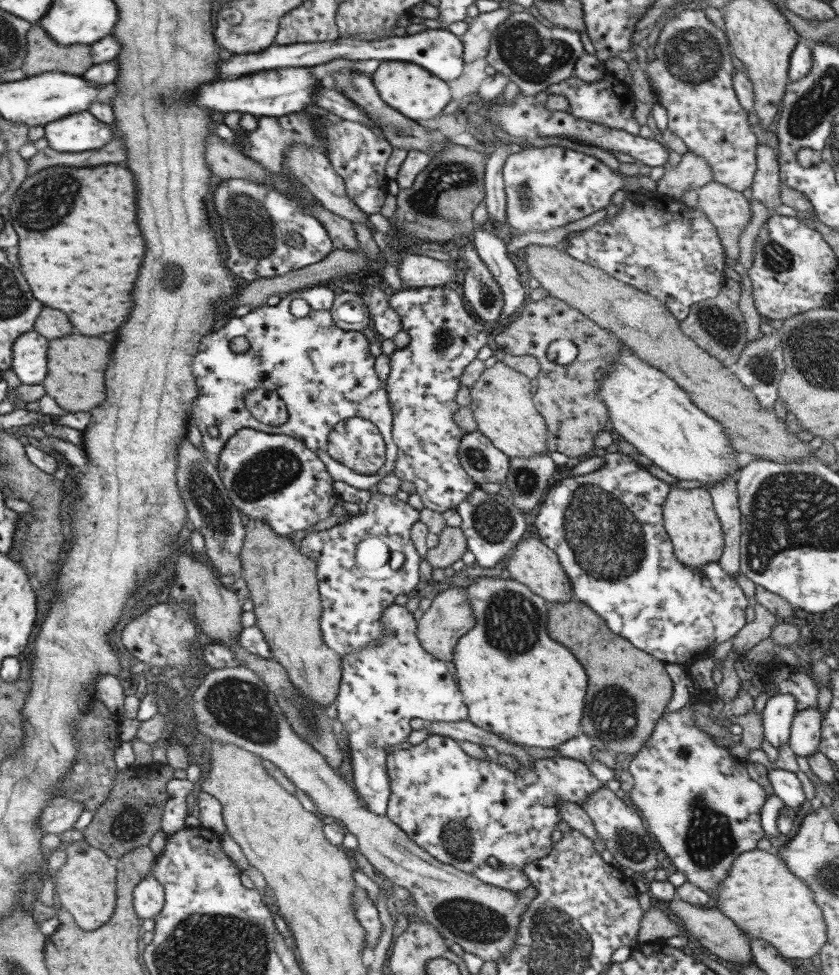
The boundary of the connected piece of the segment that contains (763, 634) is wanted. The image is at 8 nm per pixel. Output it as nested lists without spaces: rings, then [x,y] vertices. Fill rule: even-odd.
[[[756,604],[750,611],[746,623],[732,637],[732,649],[735,649],[739,656],[759,641],[765,640],[778,622],[779,618],[771,614],[766,608]]]

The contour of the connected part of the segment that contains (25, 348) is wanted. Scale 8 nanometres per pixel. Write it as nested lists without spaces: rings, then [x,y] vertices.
[[[37,331],[26,332],[14,340],[10,369],[21,385],[41,384],[46,376],[45,350],[47,340]]]

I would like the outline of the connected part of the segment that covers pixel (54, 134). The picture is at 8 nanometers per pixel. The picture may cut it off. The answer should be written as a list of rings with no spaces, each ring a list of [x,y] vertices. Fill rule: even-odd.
[[[84,111],[48,123],[43,136],[54,151],[85,152],[107,144],[113,138],[113,130]]]

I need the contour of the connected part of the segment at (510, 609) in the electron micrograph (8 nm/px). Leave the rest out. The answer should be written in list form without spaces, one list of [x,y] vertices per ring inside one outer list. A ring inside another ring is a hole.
[[[476,578],[464,589],[475,624],[473,630],[458,638],[451,661],[463,704],[467,707],[466,719],[503,740],[533,748],[555,749],[573,738],[579,732],[587,678],[581,664],[567,652],[567,648],[547,638],[545,622],[541,620],[547,620],[549,605],[516,580]]]

